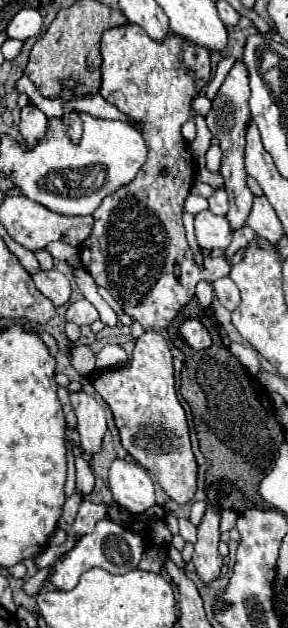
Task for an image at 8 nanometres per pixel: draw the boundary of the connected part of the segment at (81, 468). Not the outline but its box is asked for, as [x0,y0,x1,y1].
[70,441,96,497]

